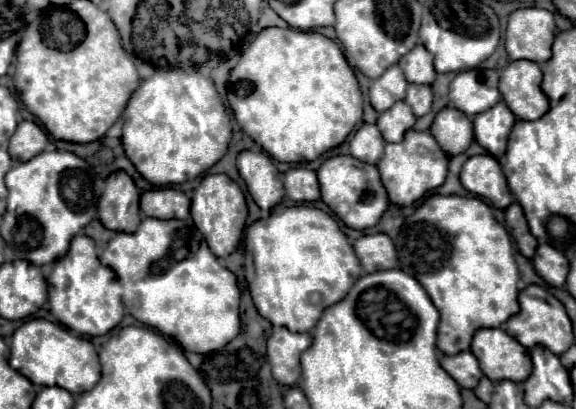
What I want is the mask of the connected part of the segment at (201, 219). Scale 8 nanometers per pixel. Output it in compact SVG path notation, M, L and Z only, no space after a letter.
M226 174L204 176L200 186L194 190L190 214L192 214L194 226L202 232L202 236L208 242L214 256L226 258L236 250L236 246L242 238L242 232L244 232L244 226L246 226L248 208L246 208L244 194L234 180L230 180Z

